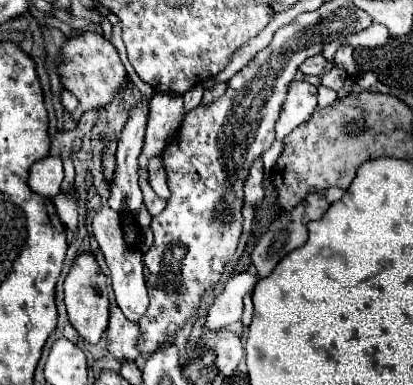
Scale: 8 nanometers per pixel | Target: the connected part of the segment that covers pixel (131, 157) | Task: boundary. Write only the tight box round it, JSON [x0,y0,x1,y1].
[109,99,151,213]

